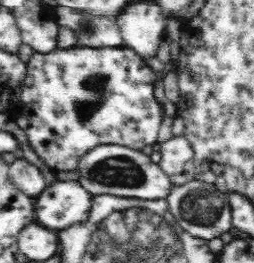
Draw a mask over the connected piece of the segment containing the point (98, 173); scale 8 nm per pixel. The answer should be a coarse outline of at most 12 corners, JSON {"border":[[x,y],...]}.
{"border":[[100,144],[76,172],[90,194],[166,198],[172,180],[141,150]]}

